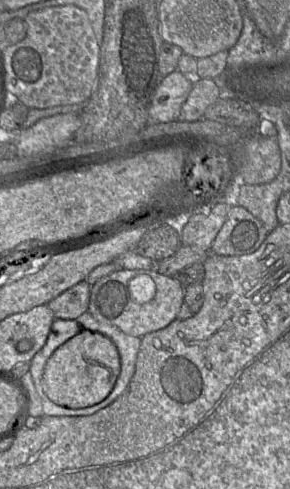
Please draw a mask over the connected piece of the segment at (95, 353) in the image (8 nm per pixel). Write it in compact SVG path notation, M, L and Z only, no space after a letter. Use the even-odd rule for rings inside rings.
M82 330L50 356L44 368L42 388L46 396L59 406L86 408L108 397L120 371L120 356L114 342L99 332Z

